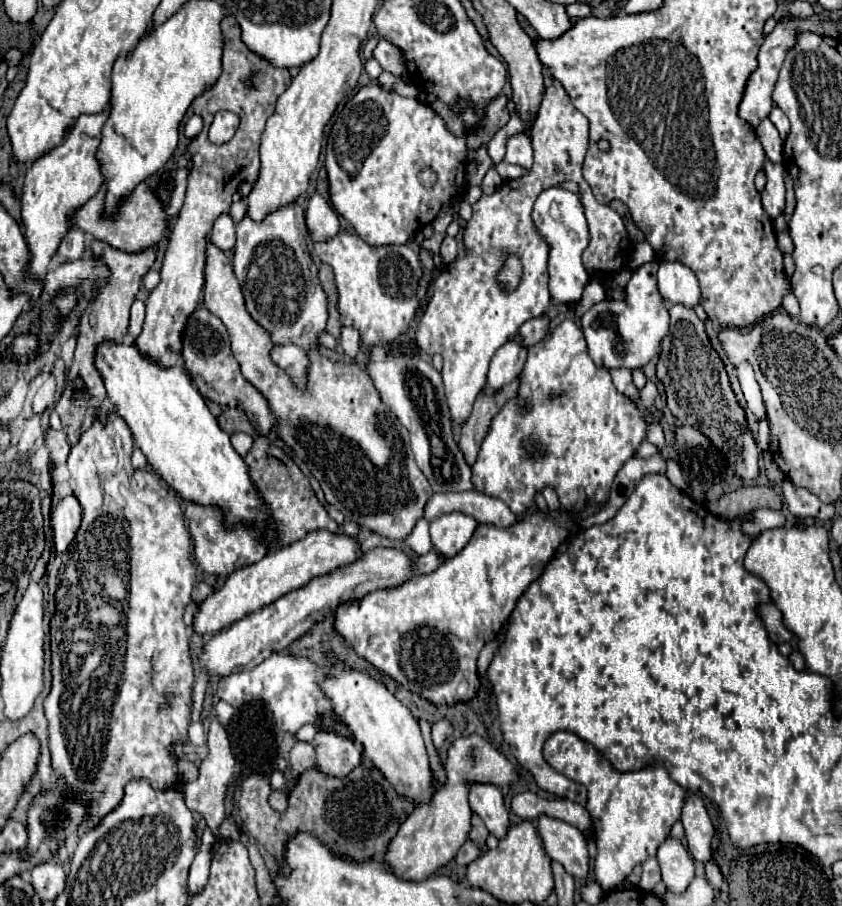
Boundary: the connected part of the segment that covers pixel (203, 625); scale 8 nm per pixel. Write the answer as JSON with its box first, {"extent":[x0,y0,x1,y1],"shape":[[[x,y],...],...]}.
{"extent":[193,530,359,634],"shape":[[[327,530],[309,532],[305,538],[293,542],[289,546],[271,550],[263,560],[233,572],[227,578],[225,586],[221,590],[213,592],[199,606],[199,612],[195,616],[193,628],[197,632],[201,632],[201,634],[221,632],[221,630],[229,628],[235,620],[241,620],[243,616],[247,616],[247,614],[271,604],[273,600],[285,596],[287,592],[301,588],[311,578],[329,574],[331,570],[335,570],[339,566],[355,562],[357,556],[359,556],[359,544],[357,544],[355,538],[339,536],[339,534],[333,534],[333,532],[327,532]]]}

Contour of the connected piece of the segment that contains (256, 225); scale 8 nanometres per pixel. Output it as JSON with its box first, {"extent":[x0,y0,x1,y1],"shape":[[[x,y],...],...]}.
{"extent":[233,202,327,388],"shape":[[[291,202],[287,206],[277,208],[261,222],[255,222],[253,218],[243,216],[243,220],[239,220],[235,226],[237,226],[237,244],[235,244],[233,270],[243,288],[245,306],[253,316],[253,320],[257,320],[263,328],[271,332],[271,338],[275,344],[271,350],[271,358],[295,380],[299,388],[305,388],[305,374],[309,366],[305,352],[311,346],[317,346],[315,338],[319,332],[325,332],[325,324],[327,324],[327,296],[319,286],[317,268],[309,258],[309,250],[307,250],[309,232],[305,224],[305,210],[301,208],[299,202]]]}

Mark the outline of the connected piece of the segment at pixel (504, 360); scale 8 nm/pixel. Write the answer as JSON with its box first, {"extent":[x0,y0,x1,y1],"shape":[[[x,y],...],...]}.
{"extent":[483,338,527,396],"shape":[[[509,338],[495,352],[495,356],[489,364],[489,374],[487,374],[483,392],[489,392],[489,396],[491,396],[493,392],[499,392],[503,388],[503,384],[513,382],[521,374],[525,358],[527,358],[527,350],[523,346],[519,346],[517,342],[513,342],[513,338]]]}

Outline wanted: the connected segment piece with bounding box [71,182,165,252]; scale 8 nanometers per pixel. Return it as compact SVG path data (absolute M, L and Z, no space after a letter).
M105 184L93 196L93 200L85 202L77 212L73 212L71 224L91 234L97 240L107 240L111 246L125 252L139 252L149 246L157 246L165 238L165 210L161 208L155 192L147 184L137 184L137 188L129 194L129 200L121 204L121 212L117 212L117 220L101 220L101 192L105 192Z

